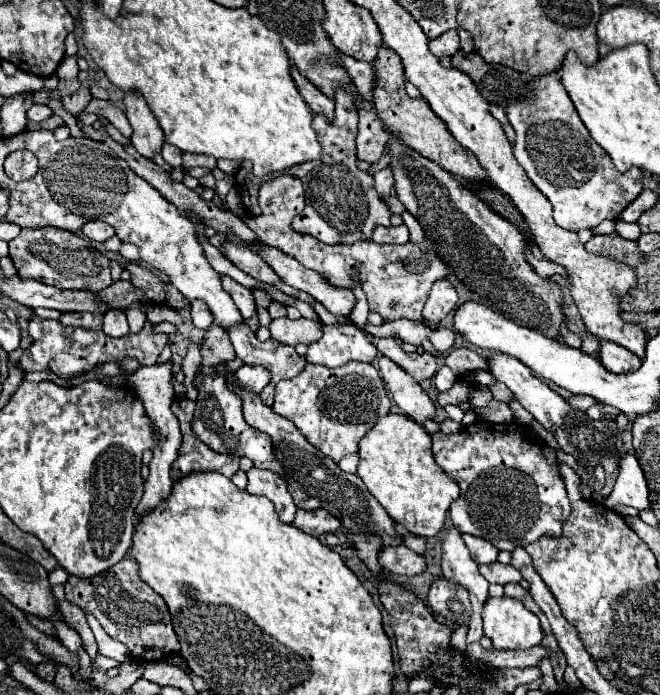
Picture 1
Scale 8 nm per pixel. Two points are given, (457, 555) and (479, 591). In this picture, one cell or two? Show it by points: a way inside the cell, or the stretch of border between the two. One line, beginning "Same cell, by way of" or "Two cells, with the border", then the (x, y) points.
Same cell, by way of (464, 570)

